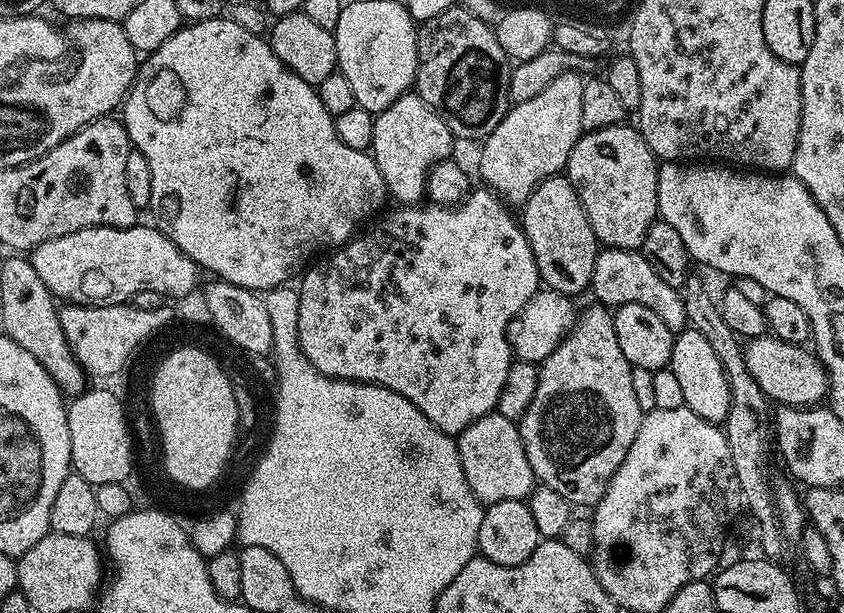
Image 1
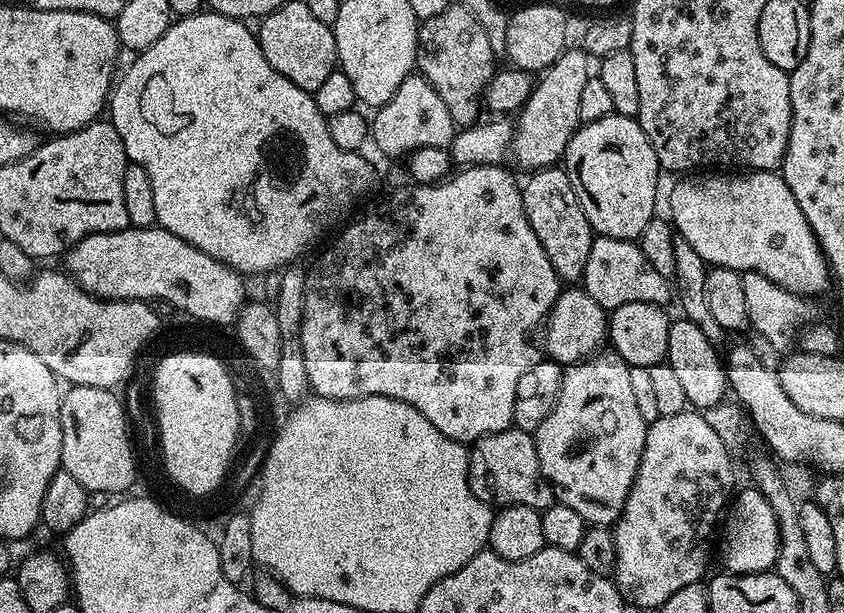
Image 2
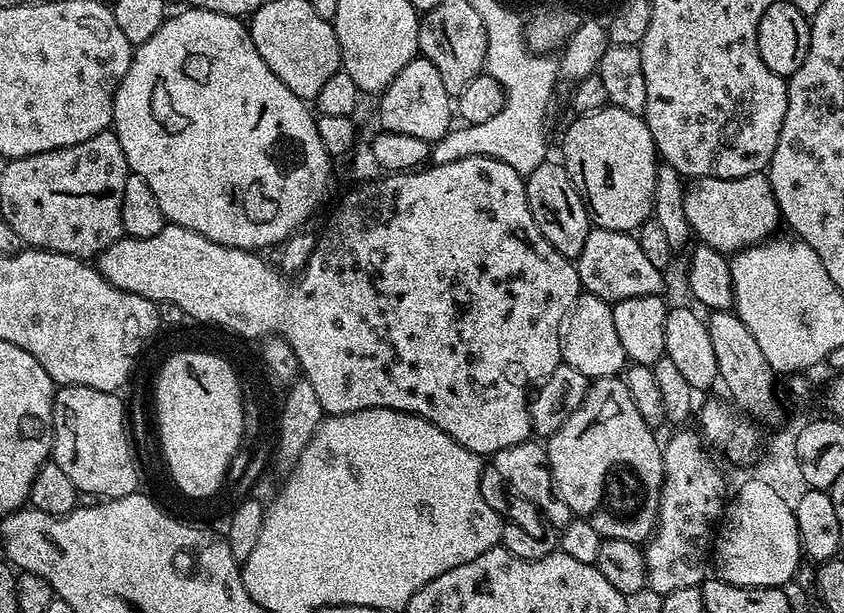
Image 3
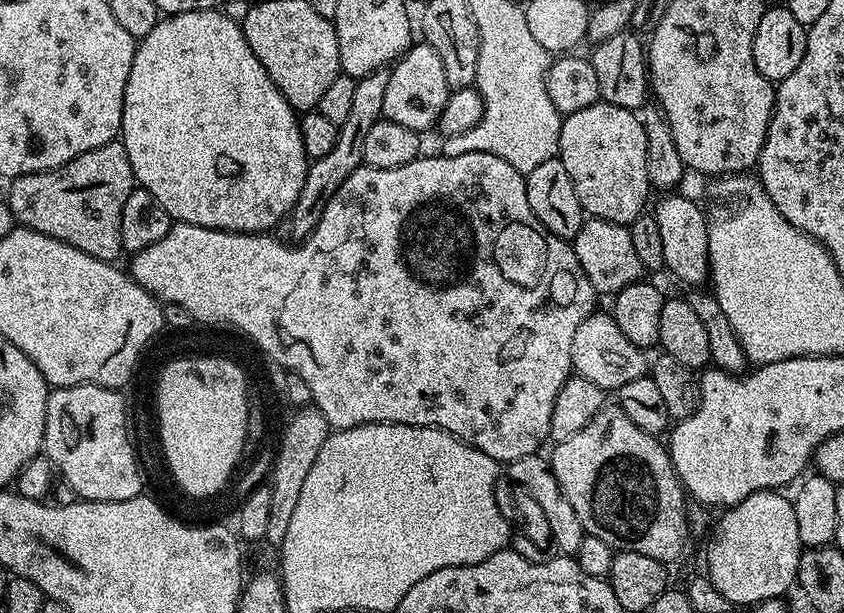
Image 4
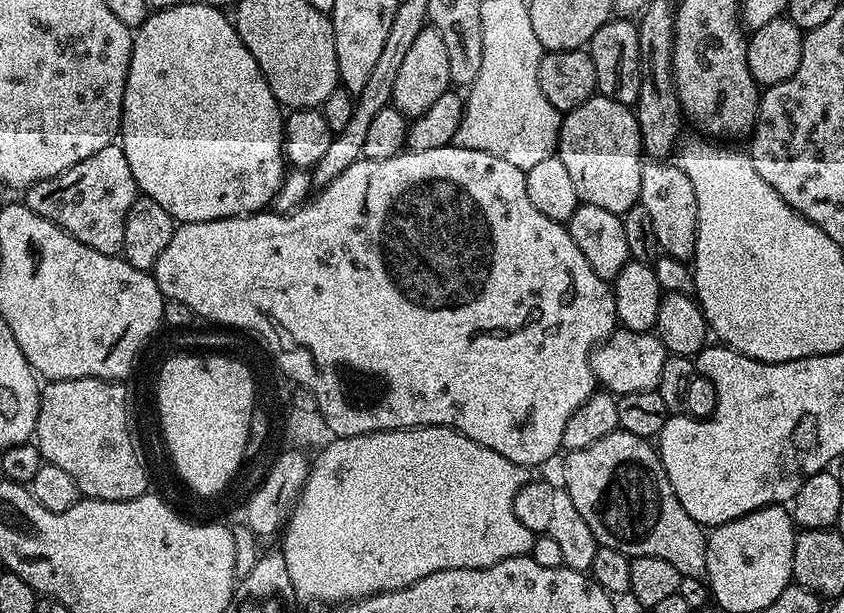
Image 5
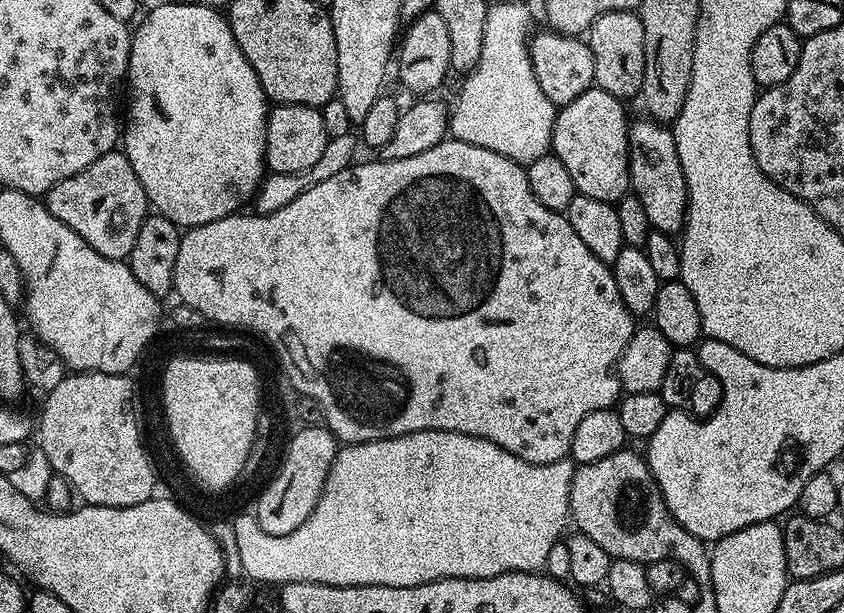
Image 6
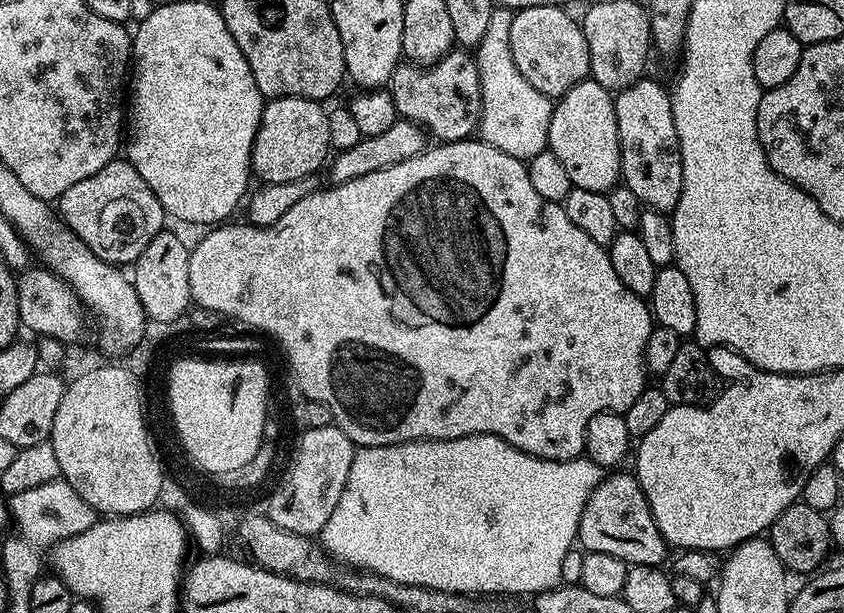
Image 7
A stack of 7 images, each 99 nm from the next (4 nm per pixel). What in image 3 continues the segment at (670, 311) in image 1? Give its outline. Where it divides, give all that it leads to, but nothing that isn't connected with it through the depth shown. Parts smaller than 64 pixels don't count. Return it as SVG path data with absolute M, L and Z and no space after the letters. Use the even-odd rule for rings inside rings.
M593 227L586 234L582 254L575 257L574 263L578 270L581 289L609 302L658 296L665 291L665 273L646 259L639 239L630 232Z

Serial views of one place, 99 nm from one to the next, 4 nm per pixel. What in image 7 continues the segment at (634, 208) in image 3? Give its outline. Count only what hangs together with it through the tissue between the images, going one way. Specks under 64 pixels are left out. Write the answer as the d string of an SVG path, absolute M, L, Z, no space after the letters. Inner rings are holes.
M591 78L578 82L578 86L555 101L550 118L547 151L553 152L558 162L562 162L566 174L570 174L572 187L603 193L617 187L621 174L615 105L613 93Z

